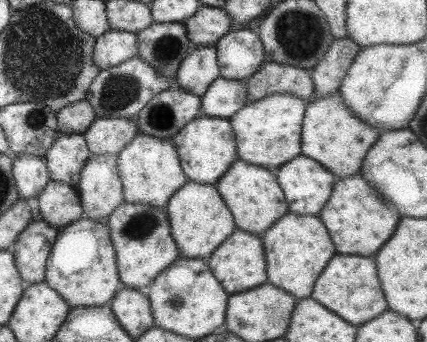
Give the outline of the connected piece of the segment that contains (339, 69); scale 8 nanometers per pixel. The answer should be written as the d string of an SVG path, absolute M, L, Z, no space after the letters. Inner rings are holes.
M347 37L331 41L325 55L310 71L314 93L309 100L326 98L338 92L346 69L359 50L360 47Z

